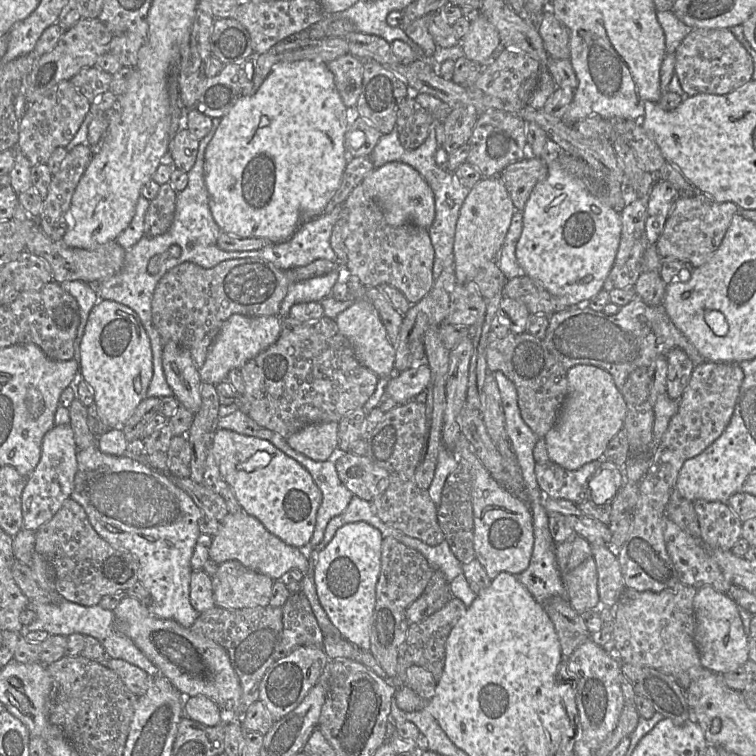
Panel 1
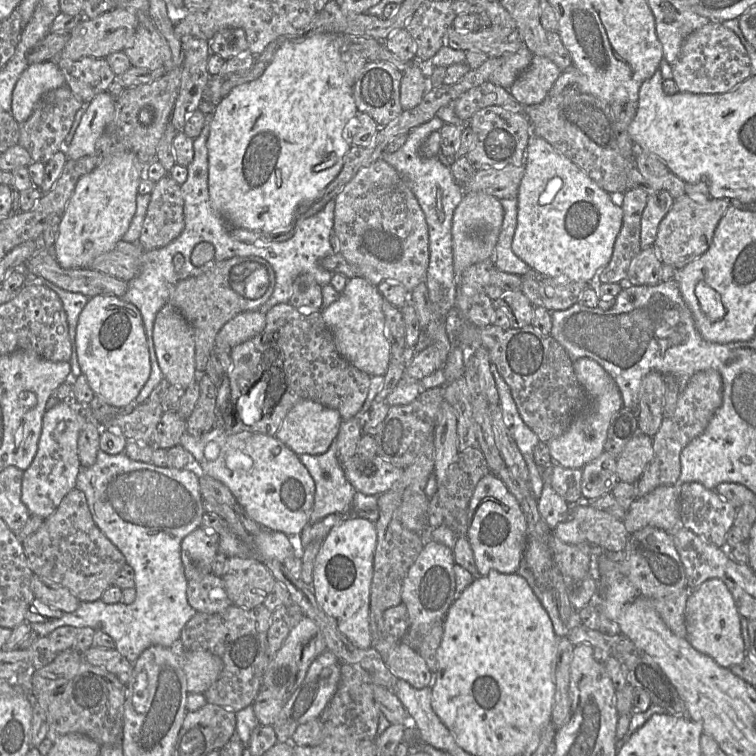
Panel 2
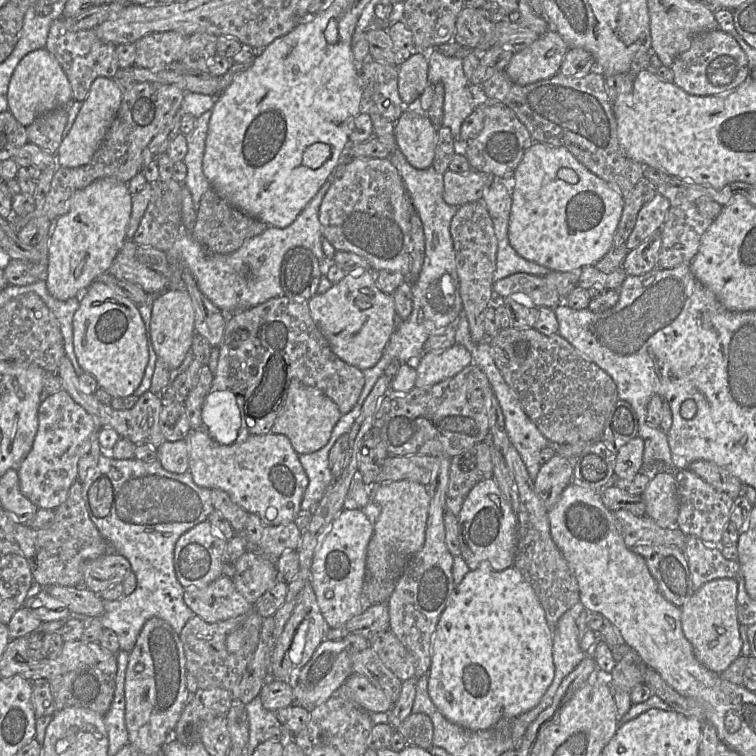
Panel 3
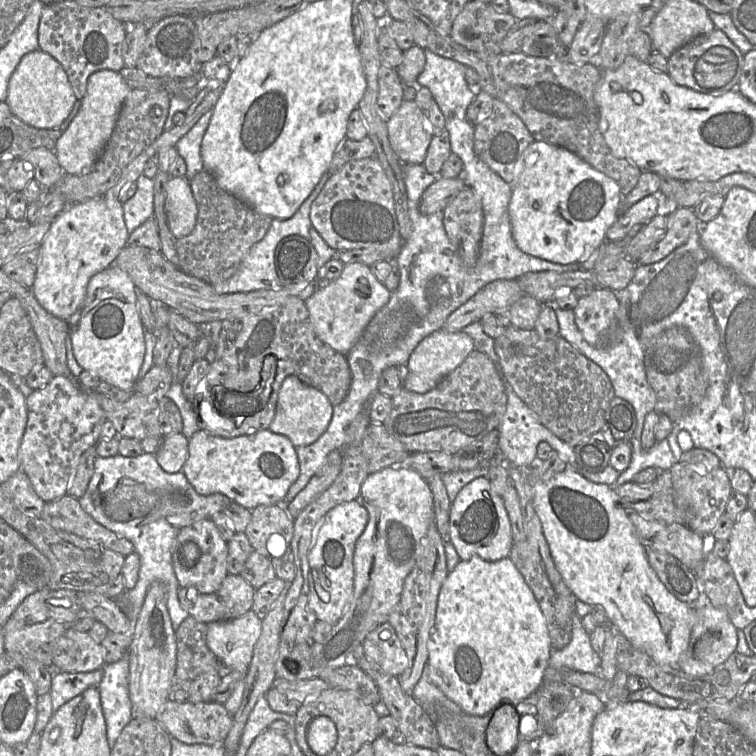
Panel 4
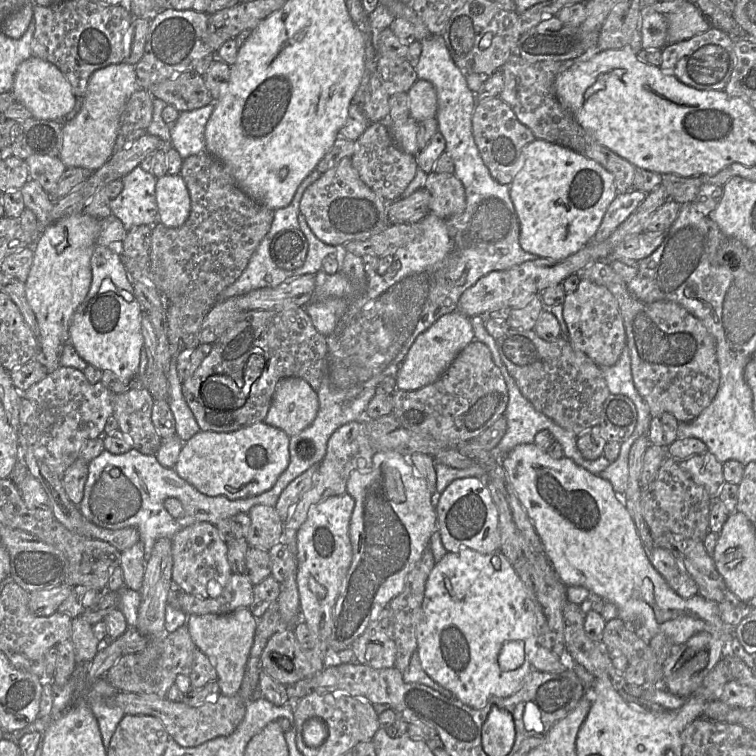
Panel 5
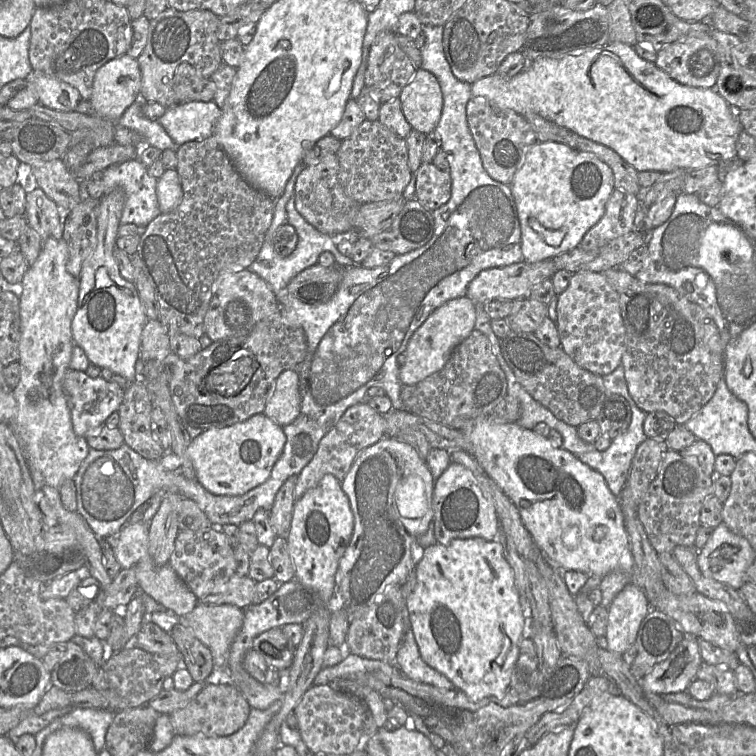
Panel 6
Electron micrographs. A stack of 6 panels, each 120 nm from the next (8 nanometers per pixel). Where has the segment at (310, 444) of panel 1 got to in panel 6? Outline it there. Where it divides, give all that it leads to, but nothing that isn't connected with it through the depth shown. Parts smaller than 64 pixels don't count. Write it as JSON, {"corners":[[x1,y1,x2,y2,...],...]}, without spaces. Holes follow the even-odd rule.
{"corners":[[293,370,283,371,267,400,264,414,281,427,291,424,300,414,299,376]]}

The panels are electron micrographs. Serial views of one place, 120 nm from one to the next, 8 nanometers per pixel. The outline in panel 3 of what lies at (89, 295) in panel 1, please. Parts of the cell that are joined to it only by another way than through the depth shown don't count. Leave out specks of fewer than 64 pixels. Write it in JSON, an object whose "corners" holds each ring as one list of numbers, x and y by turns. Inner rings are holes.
{"corners":[[44,279,32,283,31,287,29,287,30,290,35,290,40,294,41,299,57,318,64,340,65,354,71,361,77,376,82,375,85,372,78,364,73,347,73,317,79,307,81,296,64,301,58,300,50,295]]}

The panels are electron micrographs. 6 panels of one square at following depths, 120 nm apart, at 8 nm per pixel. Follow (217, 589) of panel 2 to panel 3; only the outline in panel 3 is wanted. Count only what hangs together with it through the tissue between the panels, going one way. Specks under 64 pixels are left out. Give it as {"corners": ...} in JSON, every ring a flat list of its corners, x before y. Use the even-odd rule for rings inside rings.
{"corners":[[222,575,205,588,185,589,185,604,207,623,225,621,254,609,236,589,231,578]]}

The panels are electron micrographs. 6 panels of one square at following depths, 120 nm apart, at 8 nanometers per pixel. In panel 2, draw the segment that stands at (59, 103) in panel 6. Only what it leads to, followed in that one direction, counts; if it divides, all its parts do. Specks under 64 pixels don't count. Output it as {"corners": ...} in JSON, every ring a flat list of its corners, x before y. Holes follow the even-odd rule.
{"corners":[[55,60,29,64,13,90,12,116,19,124,23,123,45,93,65,84,65,77]]}

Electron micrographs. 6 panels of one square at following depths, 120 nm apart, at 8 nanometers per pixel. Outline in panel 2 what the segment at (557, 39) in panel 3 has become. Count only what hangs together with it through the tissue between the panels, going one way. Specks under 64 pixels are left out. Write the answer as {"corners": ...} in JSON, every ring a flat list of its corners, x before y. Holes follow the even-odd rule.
{"corners":[[533,55,530,65,511,86,510,94,524,107,539,104,547,97,560,73,549,58]]}

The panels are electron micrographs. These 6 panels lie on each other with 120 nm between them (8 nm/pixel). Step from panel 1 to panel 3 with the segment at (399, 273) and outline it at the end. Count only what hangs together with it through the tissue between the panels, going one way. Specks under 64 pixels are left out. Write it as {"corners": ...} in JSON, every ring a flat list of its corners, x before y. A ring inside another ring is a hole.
{"corners":[[354,158,326,192,319,208,319,222,323,237,336,251,362,256,369,262,372,272,399,272,407,280,410,268,410,218,414,212,403,180,388,158]]}

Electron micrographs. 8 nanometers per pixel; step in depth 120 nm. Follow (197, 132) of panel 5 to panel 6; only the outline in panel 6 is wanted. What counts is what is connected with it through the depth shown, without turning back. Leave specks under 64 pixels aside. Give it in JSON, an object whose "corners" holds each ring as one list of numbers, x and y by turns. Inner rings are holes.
{"corners":[[211,100,193,101,167,108,158,119,177,146,194,140,204,140,213,135,221,109]]}

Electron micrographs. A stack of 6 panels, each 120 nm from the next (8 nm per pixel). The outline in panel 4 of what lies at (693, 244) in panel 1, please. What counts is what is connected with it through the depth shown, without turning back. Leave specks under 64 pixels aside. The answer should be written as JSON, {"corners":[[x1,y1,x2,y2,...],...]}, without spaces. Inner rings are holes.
{"corners":[[676,208,668,214,665,236,640,256,637,265,653,264,664,259,676,248,686,243,692,234,701,234,702,225,693,209]]}

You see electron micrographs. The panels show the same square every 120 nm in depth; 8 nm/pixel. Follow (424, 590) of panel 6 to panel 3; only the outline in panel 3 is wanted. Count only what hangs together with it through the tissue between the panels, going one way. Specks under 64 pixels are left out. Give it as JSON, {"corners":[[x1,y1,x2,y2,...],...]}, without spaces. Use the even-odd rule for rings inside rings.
{"corners":[[484,561,478,569,470,570,462,582,455,585,449,601,439,618,433,637,428,692,435,707,447,720,458,726,475,731,488,730,502,719,518,717,534,708,551,685,554,675,553,631,546,621,545,611,534,589,523,577,519,569,513,565,505,570,496,571,488,561]]}

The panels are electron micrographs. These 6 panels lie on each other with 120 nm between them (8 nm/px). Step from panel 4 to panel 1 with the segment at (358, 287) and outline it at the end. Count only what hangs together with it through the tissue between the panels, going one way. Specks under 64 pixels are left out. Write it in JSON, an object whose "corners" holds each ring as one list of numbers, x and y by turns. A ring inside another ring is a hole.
{"corners":[[356,300,335,319,340,332,349,340,357,360,379,378,396,375,395,347,390,343,376,309,366,300]]}

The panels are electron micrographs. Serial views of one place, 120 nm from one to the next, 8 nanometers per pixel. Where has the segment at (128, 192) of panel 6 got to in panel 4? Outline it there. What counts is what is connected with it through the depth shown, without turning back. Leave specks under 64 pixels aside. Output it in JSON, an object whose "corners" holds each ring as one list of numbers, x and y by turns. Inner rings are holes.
{"corners":[[142,174,135,182,135,194,123,203,123,216,128,234,152,218,154,212,154,179]]}

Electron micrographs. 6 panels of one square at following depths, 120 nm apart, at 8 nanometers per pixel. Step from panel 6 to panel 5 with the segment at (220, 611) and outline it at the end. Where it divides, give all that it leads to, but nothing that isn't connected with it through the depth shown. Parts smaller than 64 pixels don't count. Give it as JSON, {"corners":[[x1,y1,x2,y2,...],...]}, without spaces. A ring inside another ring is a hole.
{"corners":[[241,608,229,614,188,616,186,626,192,640,211,661,217,671,217,683,221,694,234,696,239,693,257,627,255,618,248,608]]}

